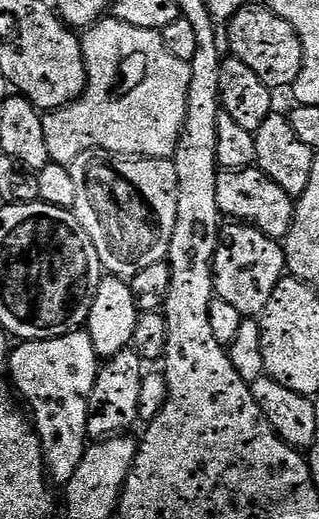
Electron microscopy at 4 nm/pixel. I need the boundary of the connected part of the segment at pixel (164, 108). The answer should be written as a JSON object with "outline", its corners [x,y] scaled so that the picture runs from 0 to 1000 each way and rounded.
{"outline":[[[329,33],[273,54],[257,67],[257,89],[276,143],[263,181],[238,197],[135,224],[144,285],[160,312],[223,318],[257,295],[298,289],[379,303],[539,306],[583,233],[602,139],[596,123],[558,118],[558,110],[520,94],[505,62],[420,56],[420,48],[395,48],[357,33]]]}

